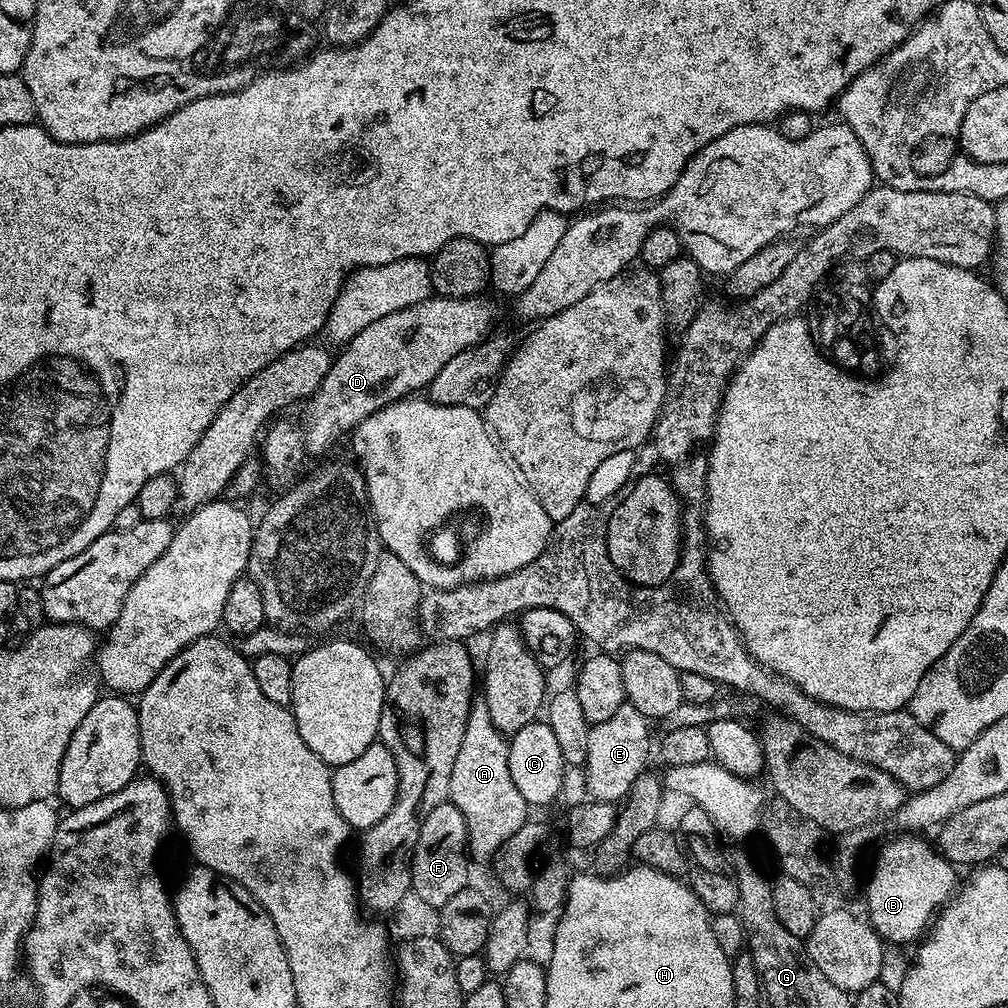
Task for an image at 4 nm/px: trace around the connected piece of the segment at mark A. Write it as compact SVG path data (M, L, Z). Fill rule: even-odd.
M482 702L473 703L468 715L466 734L462 734L462 750L454 758L454 774L450 774L450 803L464 815L468 831L467 855L473 861L491 861L509 836L529 823L530 805L522 798L514 778L510 778L508 740L490 720L490 710Z

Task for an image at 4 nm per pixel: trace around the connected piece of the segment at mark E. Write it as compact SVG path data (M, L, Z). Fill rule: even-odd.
M627 702L618 710L618 714L614 714L614 718L606 718L606 722L591 725L582 775L593 801L623 801L627 797L647 765L644 763L648 760L648 727L648 717Z

